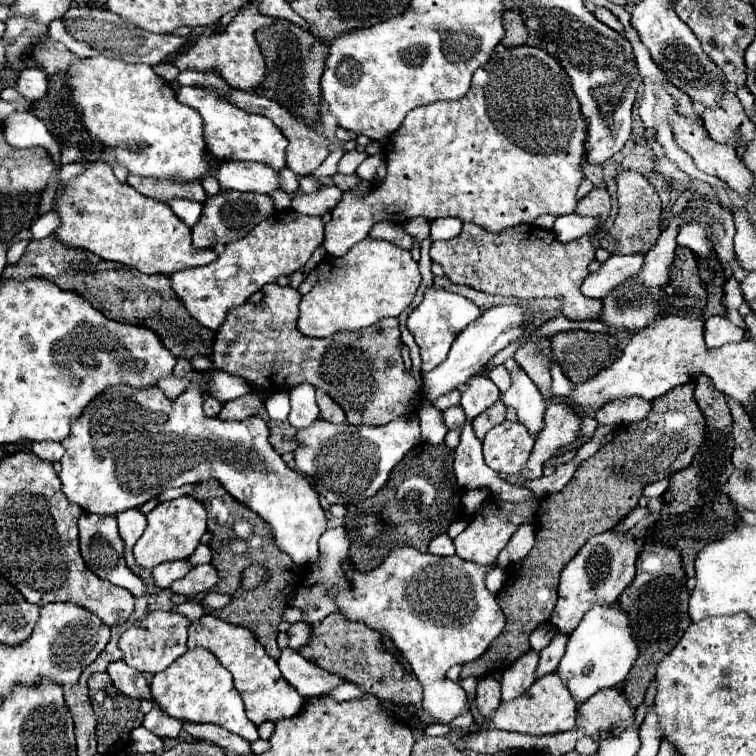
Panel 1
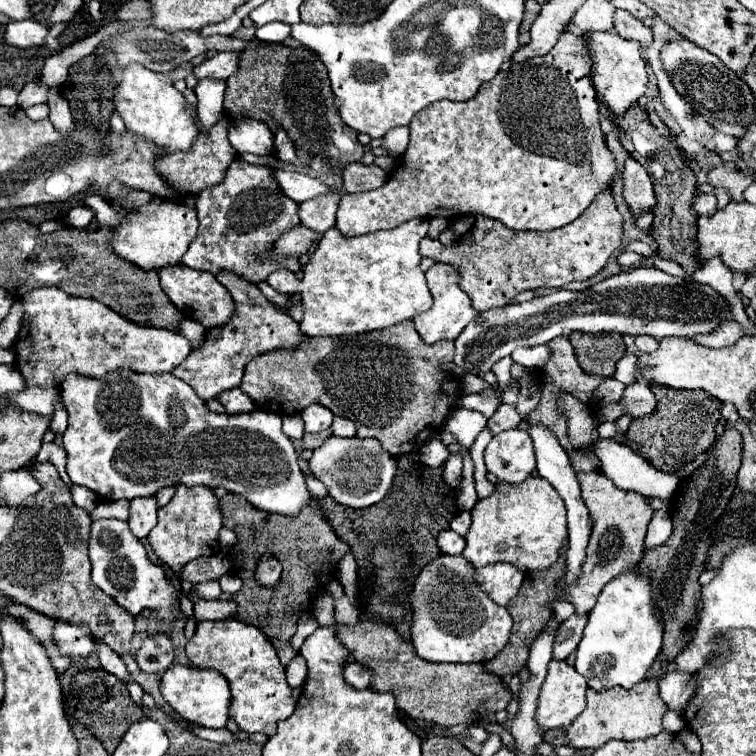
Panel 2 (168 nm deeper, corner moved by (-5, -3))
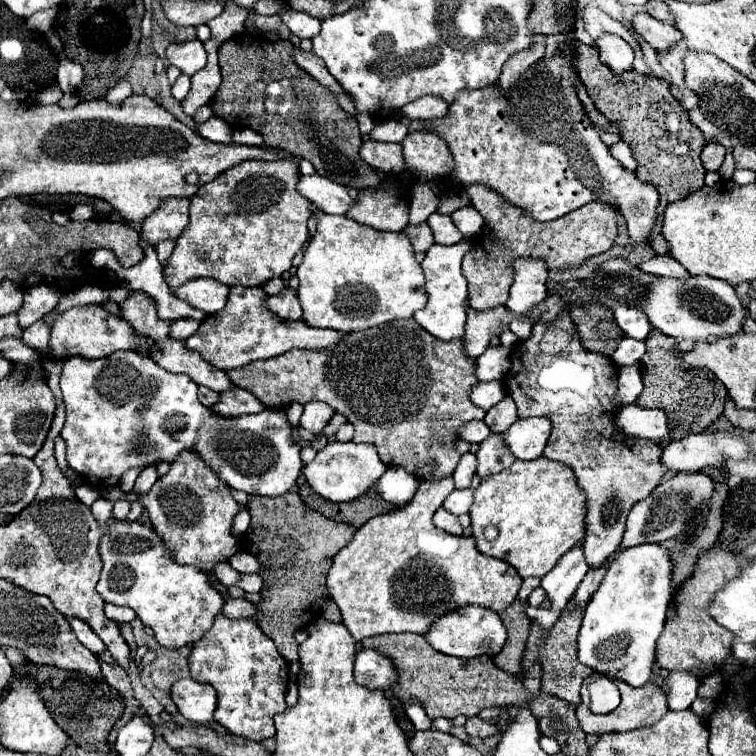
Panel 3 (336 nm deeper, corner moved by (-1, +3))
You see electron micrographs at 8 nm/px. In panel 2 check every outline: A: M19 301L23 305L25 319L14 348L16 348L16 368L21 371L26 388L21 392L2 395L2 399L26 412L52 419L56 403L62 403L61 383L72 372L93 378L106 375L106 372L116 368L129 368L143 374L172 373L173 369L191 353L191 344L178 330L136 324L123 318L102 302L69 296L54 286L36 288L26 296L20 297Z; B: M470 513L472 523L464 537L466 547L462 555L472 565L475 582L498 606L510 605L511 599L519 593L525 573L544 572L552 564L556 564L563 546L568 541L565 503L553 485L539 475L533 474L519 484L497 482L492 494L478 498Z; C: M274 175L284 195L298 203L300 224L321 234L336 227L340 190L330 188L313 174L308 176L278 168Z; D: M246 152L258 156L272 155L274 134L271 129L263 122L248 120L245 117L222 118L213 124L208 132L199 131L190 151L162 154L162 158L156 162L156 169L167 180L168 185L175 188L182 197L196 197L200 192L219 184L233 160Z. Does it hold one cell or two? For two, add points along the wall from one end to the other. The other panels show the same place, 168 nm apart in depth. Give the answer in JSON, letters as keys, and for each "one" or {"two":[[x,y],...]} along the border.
{"A":"one","B":{"two":[[472,567],[507,561],[524,573]]},"C":{"two":[[333,188],[327,193],[317,195],[298,204]]},"D":{"two":[[227,119],[227,139],[237,155]]}}

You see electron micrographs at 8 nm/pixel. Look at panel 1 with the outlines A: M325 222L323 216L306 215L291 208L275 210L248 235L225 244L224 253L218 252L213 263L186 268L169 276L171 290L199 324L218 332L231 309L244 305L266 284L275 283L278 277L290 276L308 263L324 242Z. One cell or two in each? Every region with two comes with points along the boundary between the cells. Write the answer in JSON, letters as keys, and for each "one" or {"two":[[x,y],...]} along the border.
{"A":"one"}

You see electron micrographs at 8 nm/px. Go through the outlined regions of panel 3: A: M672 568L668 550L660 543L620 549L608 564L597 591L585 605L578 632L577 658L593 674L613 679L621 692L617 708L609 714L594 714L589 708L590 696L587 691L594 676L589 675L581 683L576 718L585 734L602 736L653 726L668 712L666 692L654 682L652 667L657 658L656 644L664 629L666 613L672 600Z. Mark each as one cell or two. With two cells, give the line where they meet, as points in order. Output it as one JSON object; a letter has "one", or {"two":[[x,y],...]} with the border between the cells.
{"A":{"two":[[653,680],[646,681],[642,685],[637,686],[630,685],[620,679],[614,681]]}}

